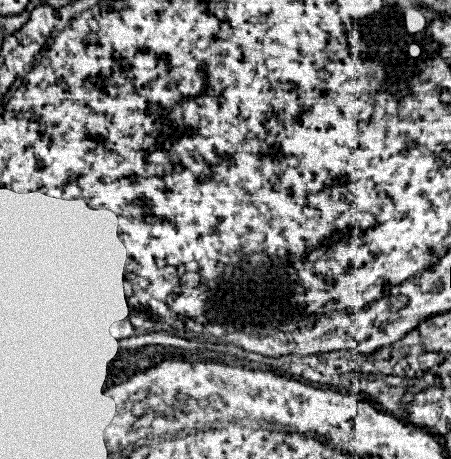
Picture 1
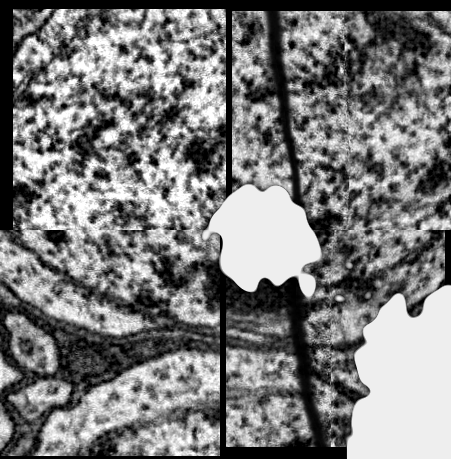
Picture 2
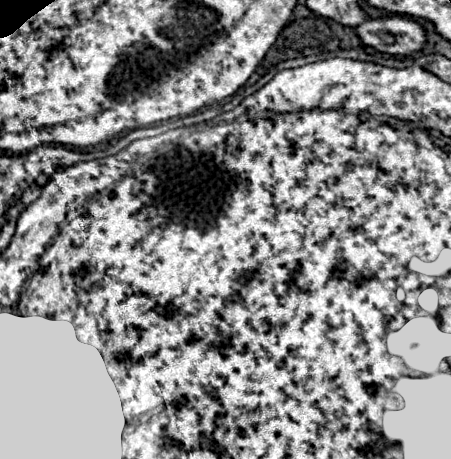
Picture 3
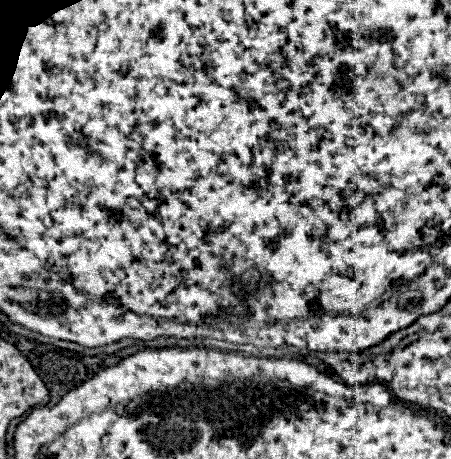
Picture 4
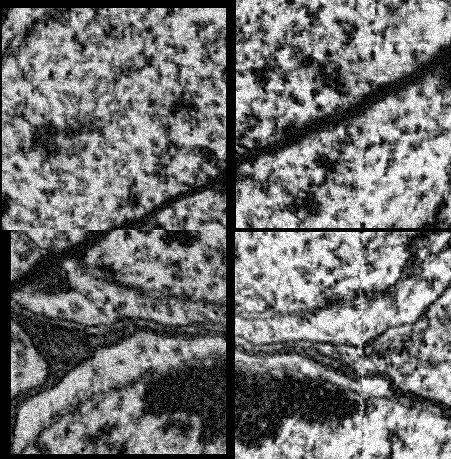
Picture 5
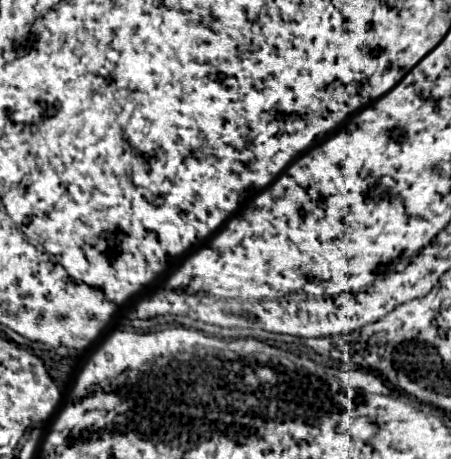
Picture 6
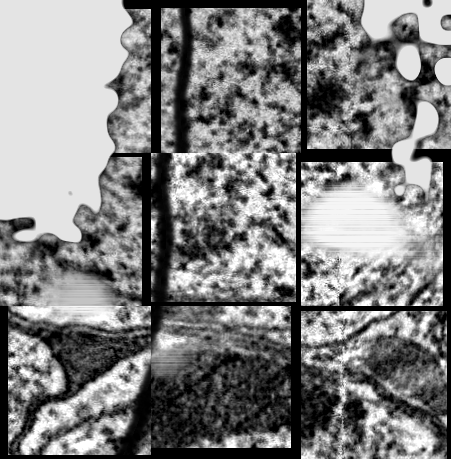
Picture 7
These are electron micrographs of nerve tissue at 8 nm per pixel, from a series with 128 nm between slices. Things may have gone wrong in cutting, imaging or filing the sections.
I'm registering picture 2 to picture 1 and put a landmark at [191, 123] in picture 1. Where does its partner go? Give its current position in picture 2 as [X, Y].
[216, 129]

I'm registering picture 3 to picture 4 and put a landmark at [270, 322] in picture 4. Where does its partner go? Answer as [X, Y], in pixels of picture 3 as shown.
[145, 166]

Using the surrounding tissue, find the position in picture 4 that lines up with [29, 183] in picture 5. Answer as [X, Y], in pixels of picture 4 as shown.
[19, 160]

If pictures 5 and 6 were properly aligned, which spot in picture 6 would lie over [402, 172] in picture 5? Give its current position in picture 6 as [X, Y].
[390, 178]

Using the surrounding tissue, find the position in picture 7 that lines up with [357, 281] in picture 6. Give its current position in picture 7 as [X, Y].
[349, 297]

